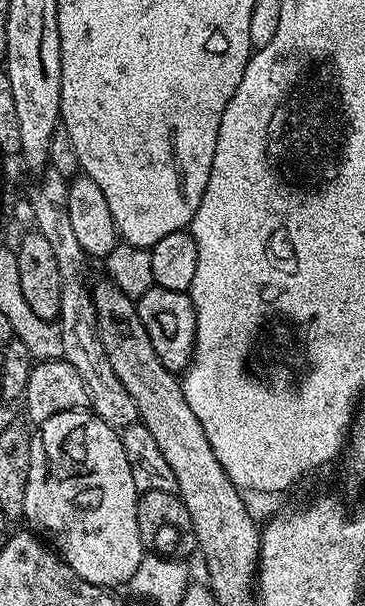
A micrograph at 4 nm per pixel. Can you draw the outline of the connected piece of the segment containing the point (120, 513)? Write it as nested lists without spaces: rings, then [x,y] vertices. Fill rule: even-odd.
[[[90,409],[56,413],[40,424],[40,431],[42,443],[34,441],[30,444],[30,468],[22,510],[25,522],[30,522],[29,526],[35,532],[47,531],[53,550],[80,573],[84,581],[107,589],[115,589],[121,583],[122,586],[129,584],[140,565],[144,548],[140,541],[140,525],[136,525],[140,493],[136,481],[132,481],[128,457],[124,457],[121,434]]]

